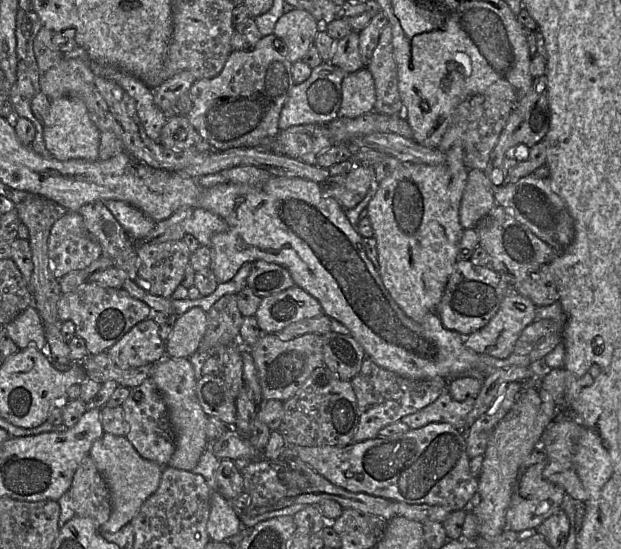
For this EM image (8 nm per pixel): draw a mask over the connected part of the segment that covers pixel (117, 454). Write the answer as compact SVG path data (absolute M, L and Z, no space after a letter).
M105 432L93 442L90 455L108 486L111 498L111 515L101 528L116 533L137 516L145 500L157 490L163 467L140 456L125 436Z

